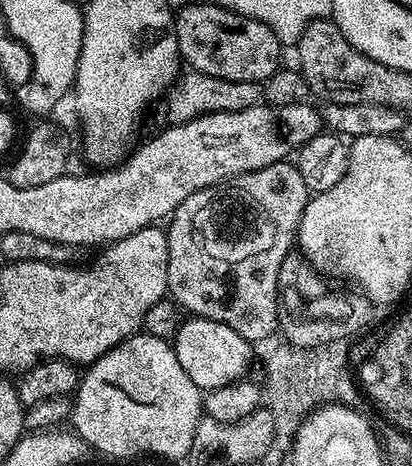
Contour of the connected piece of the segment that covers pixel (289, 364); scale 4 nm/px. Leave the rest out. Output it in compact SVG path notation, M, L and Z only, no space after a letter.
M346 340L310 348L280 344L268 353L265 361L263 401L271 415L271 433L274 433L276 443L287 449L292 446L294 435L302 421L315 409L330 404L355 409L360 406L363 397L353 367L349 365L349 345Z

